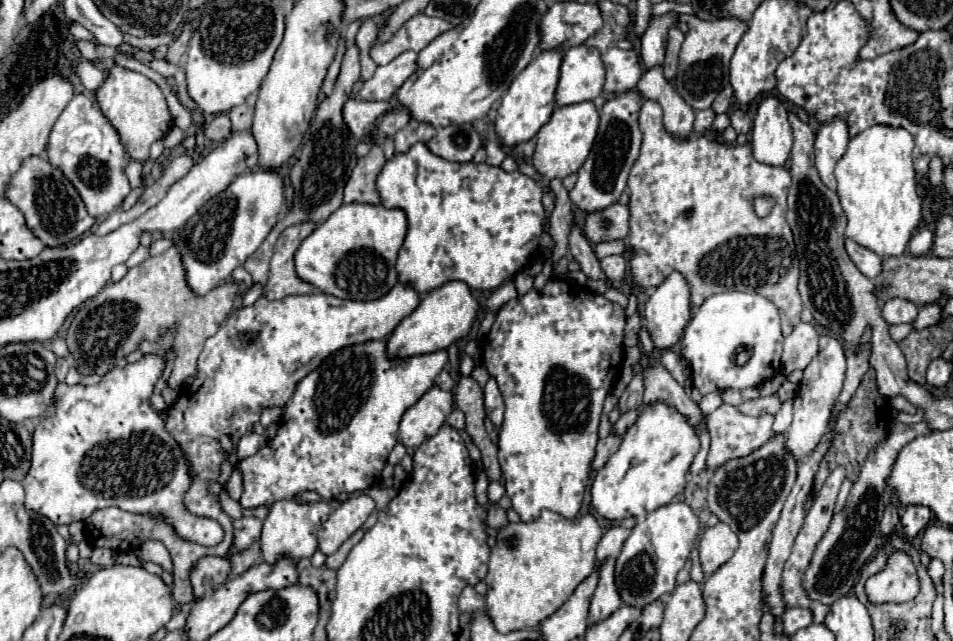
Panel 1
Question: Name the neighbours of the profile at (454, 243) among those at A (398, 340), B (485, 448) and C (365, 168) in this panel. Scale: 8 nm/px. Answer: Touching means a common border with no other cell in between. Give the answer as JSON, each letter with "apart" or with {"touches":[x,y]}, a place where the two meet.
{"A":{"touches":[451,280]},"B":"apart","C":{"touches":[375,183]}}

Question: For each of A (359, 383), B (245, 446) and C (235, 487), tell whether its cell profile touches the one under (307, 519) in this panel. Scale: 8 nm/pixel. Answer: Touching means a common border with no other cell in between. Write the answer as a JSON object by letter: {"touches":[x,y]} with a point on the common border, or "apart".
{"A":{"touches":[280,499]},"B":"apart","C":"apart"}

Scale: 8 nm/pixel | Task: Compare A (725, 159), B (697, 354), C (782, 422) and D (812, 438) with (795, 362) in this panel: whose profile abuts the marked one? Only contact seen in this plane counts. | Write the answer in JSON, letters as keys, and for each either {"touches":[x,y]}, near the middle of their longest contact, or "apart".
{"A":{"touches":[793,328]},"B":{"touches":[781,354]},"C":"apart","D":{"touches":[817,351]}}

